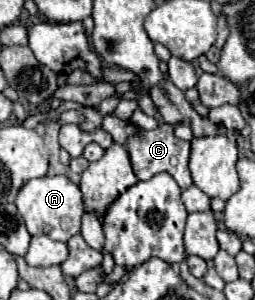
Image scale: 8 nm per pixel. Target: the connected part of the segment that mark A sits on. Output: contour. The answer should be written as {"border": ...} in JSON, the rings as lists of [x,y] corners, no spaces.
{"border":[[[44,176],[30,180],[28,184],[22,186],[16,198],[18,212],[26,220],[28,232],[32,236],[44,234],[52,240],[66,242],[74,234],[80,232],[80,218],[84,214],[84,202],[82,202],[82,192],[78,184],[74,184],[68,176]]]}

